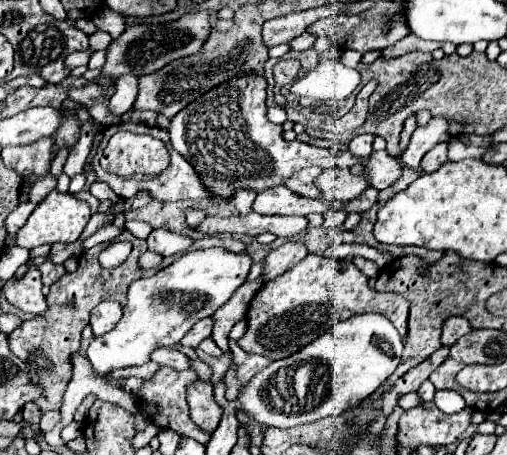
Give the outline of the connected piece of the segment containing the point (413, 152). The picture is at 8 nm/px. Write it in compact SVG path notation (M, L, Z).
M432 118L424 128L416 128L408 148L402 154L402 162L406 166L410 166L412 170L420 168L420 160L422 156L434 148L438 142L448 142L450 134L448 134L448 124L444 122L444 118Z

